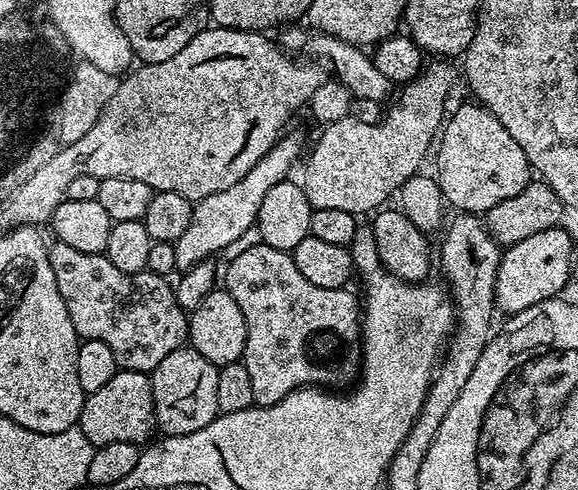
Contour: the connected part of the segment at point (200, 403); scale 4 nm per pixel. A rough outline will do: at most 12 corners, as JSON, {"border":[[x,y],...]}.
{"border":[[189,345],[149,372],[163,436],[220,412],[218,367]]}

